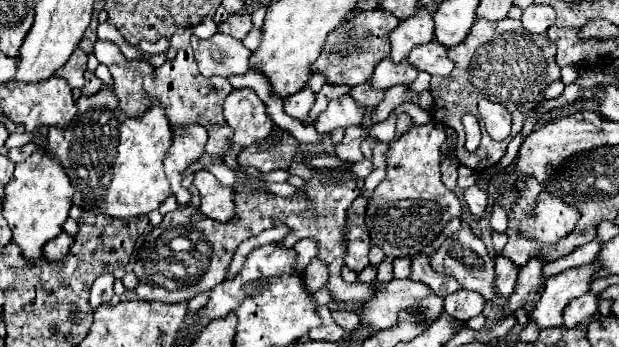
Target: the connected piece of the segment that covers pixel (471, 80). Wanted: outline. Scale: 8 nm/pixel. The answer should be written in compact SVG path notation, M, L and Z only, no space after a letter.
M505 18L501 22L487 22L475 20L467 38L449 50L449 60L453 60L455 70L449 78L431 78L431 96L433 108L431 116L435 122L443 126L451 126L457 132L457 160L475 170L485 172L487 168L495 166L507 152L507 144L511 136L503 142L495 142L491 138L481 138L481 144L475 152L465 150L463 138L463 114L477 114L477 102L481 98L489 98L493 102L503 104L513 116L513 130L511 134L519 134L523 126L525 112L533 108L541 98L547 84L559 80L559 66L555 62L555 44L543 34L529 34L521 26L521 20Z

